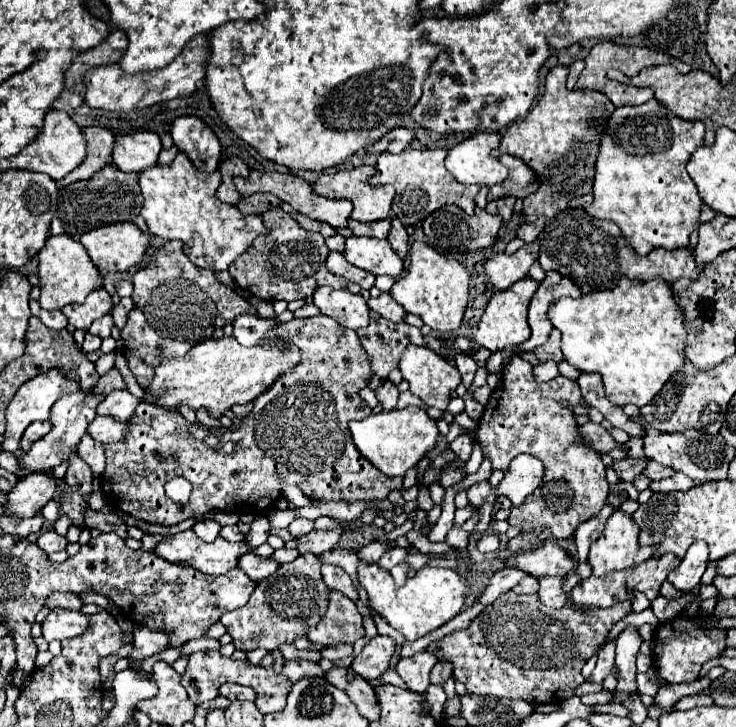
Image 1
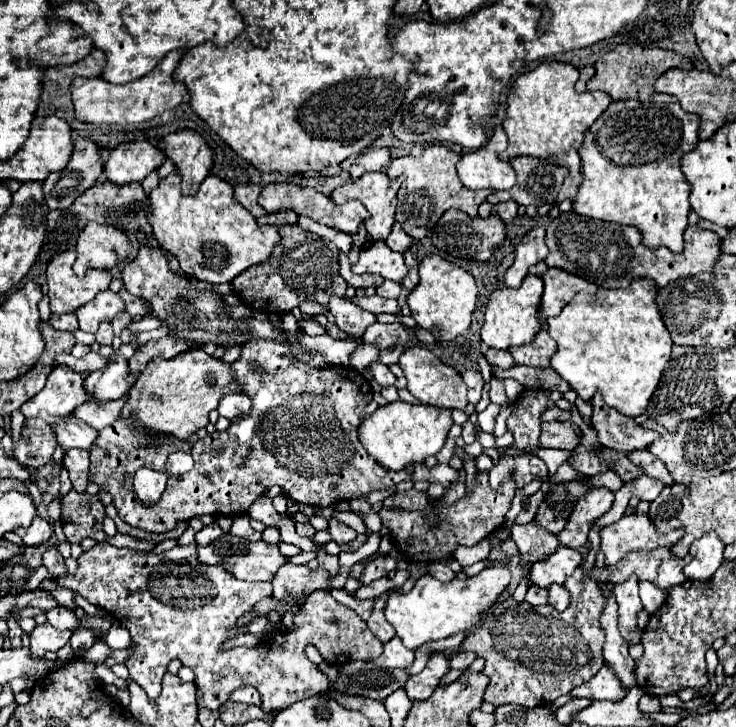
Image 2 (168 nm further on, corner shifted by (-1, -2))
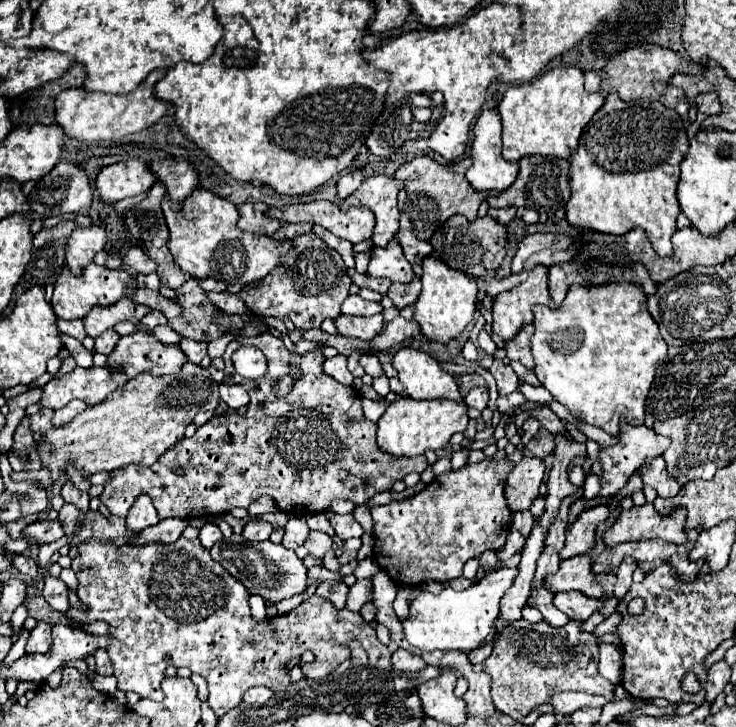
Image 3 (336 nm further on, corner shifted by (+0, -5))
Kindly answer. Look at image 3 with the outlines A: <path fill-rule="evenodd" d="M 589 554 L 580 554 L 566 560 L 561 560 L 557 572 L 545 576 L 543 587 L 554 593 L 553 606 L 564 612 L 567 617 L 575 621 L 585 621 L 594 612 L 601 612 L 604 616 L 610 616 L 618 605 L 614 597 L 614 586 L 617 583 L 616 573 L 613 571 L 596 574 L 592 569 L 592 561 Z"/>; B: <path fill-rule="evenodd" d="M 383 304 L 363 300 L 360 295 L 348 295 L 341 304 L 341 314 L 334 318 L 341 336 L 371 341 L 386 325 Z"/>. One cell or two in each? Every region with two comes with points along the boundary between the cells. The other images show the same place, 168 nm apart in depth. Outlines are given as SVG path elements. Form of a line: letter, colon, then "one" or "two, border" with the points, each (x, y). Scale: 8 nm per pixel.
A: two, border (554, 593), (556, 591), (578, 590), (589, 597), (600, 600), (613, 595)
B: two, border (341, 313), (365, 316), (382, 313)

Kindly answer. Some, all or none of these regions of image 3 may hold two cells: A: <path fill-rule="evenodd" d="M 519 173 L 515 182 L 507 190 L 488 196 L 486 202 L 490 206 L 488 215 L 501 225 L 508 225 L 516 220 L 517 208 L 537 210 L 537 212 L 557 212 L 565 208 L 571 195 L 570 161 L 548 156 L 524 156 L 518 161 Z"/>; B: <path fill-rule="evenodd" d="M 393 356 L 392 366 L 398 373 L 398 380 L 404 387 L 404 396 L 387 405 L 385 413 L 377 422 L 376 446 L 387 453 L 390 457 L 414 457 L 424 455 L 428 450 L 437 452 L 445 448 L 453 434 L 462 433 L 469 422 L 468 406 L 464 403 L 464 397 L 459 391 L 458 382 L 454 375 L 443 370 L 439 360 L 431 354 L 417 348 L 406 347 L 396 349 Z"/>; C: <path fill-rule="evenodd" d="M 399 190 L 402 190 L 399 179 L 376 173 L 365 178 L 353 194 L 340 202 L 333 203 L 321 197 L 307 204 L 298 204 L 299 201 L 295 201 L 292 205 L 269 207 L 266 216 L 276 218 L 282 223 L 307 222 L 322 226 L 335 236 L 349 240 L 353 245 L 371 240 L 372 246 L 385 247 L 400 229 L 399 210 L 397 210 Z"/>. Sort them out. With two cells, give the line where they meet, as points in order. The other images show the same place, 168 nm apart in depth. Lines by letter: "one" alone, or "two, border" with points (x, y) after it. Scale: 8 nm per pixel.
A: two, border (490, 207), (513, 205), (516, 208)
B: two, border (404, 394), (419, 400), (452, 400), (463, 403)
C: two, border (339, 202), (342, 209), (360, 204), (372, 213), (374, 224), (371, 239)

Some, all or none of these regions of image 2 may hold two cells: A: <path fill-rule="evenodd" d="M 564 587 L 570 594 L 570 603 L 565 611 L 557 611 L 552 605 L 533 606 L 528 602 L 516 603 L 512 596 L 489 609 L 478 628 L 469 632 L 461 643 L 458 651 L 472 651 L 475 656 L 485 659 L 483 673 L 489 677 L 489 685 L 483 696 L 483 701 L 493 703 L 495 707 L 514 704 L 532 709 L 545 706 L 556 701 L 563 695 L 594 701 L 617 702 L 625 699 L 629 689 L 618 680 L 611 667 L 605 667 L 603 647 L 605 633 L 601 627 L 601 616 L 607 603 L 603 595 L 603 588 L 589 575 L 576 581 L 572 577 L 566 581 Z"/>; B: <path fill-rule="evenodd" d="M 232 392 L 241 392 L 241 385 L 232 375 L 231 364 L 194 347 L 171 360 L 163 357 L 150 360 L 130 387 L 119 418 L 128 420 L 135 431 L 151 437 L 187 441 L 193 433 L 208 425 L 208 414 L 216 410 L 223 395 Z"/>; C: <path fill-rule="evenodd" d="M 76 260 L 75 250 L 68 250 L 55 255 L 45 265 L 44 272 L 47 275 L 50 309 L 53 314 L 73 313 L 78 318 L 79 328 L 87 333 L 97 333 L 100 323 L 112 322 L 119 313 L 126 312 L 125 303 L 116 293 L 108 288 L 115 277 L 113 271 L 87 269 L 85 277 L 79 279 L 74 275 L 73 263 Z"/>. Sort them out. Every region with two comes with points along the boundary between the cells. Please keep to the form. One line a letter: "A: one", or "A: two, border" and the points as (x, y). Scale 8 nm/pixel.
A: two, border (604, 666), (588, 680), (576, 686), (568, 693)
B: one
C: two, border (108, 289), (100, 290), (88, 302), (74, 311)

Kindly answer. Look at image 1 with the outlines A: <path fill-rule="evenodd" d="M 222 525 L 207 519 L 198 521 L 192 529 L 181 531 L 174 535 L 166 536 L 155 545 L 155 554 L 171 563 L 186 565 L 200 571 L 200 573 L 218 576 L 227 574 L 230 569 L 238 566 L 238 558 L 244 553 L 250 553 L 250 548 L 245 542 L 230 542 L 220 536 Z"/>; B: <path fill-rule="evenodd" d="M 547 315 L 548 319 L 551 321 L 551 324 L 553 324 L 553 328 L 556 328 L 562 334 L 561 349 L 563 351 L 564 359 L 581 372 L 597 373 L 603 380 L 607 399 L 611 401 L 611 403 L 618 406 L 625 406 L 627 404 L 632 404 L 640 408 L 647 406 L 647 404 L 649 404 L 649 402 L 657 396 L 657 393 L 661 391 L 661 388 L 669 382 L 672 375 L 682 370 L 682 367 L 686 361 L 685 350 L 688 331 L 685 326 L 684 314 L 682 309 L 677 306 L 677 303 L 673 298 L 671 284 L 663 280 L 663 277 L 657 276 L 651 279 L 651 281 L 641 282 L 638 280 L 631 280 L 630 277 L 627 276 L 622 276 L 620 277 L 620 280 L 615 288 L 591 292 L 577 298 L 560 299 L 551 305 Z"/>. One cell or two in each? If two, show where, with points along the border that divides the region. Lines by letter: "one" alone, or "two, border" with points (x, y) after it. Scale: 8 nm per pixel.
A: two, border (192, 527), (192, 530), (205, 541), (212, 541), (219, 536)
B: one

